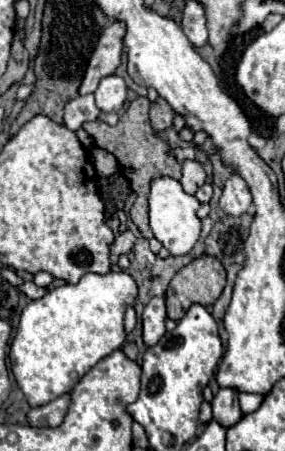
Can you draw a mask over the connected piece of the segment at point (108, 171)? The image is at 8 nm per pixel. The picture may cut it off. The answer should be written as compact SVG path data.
M93 147L91 153L89 153L89 157L91 157L91 163L93 163L96 174L100 178L109 177L109 175L113 175L119 169L117 159L109 151L103 151L103 149Z

